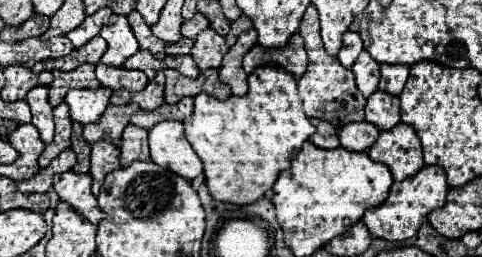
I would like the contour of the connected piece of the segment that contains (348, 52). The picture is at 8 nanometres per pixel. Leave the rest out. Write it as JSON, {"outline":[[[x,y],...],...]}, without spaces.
{"outline":[[[354,31],[344,33],[344,45],[342,45],[340,53],[338,53],[340,63],[350,69],[350,67],[354,65],[356,57],[362,53],[362,49],[364,49],[364,47],[362,47],[362,39],[360,39],[358,33],[354,33]]]}

